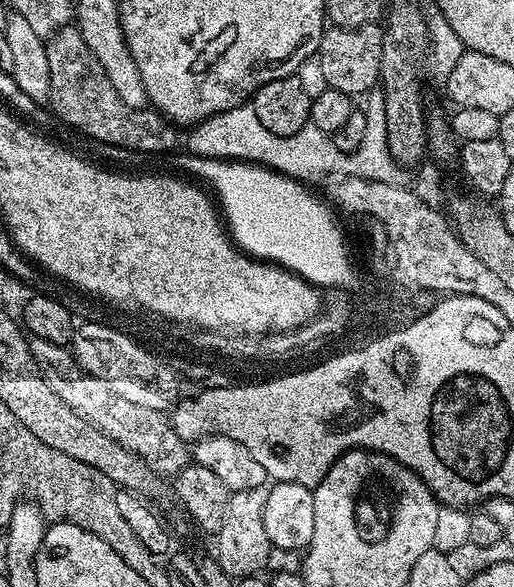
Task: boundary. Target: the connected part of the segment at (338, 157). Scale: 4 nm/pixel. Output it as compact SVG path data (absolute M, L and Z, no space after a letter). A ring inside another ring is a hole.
M381 89L371 90L365 102L368 128L364 128L364 140L360 140L360 148L356 148L351 154L340 152L331 135L320 132L320 128L309 124L292 136L276 136L268 128L264 128L257 107L250 102L242 103L236 108L229 109L228 112L213 114L212 117L195 123L187 133L189 136L185 149L187 153L201 158L252 162L299 180L322 178L325 174L338 174L334 176L339 179L363 178L397 183L401 179L398 177L404 173L404 170L394 161L386 144L385 98Z

